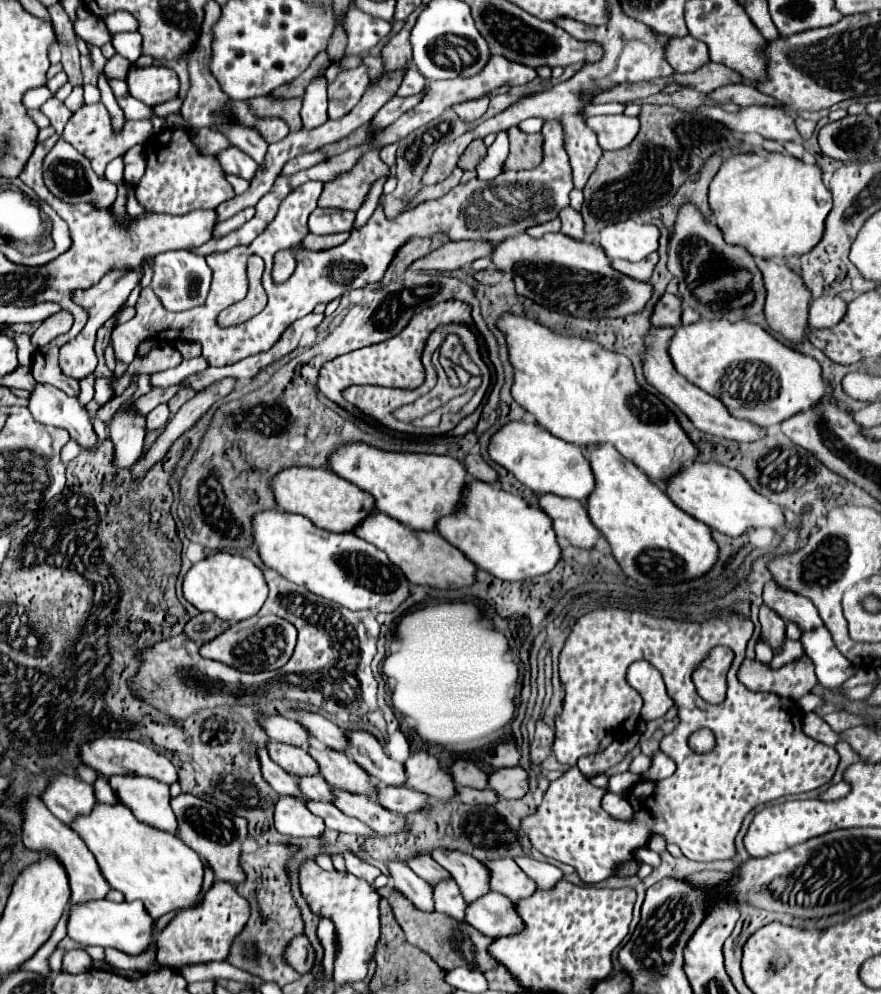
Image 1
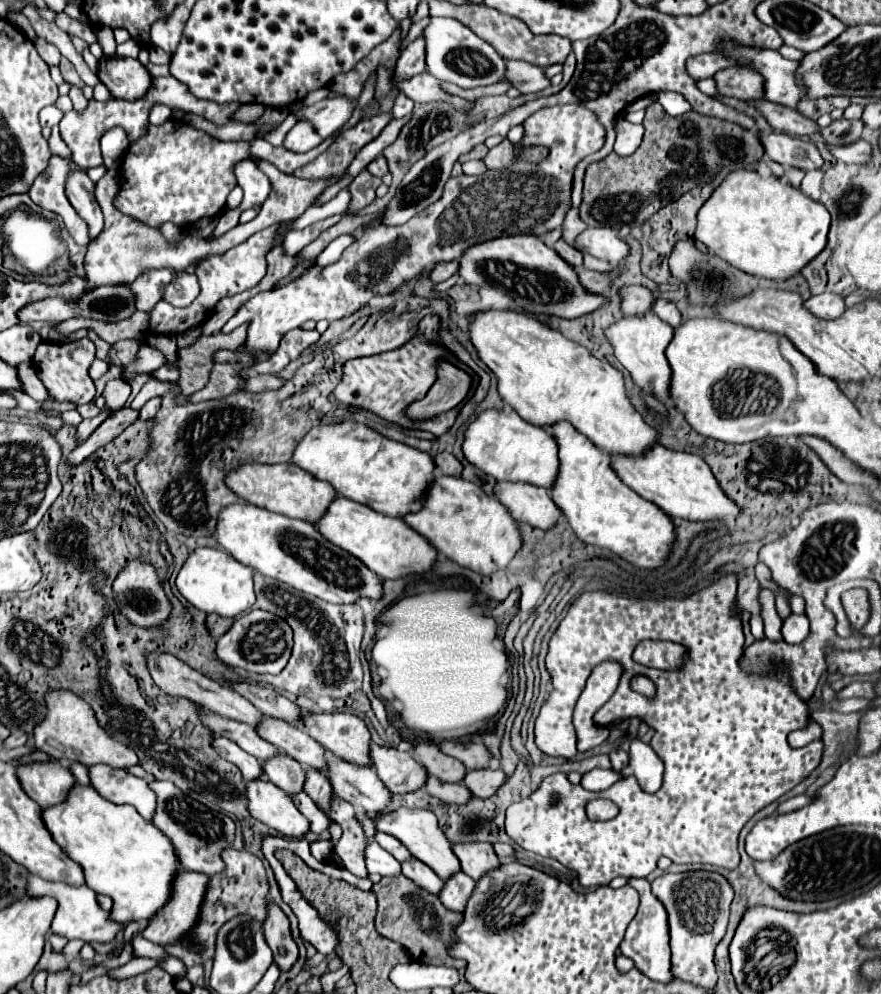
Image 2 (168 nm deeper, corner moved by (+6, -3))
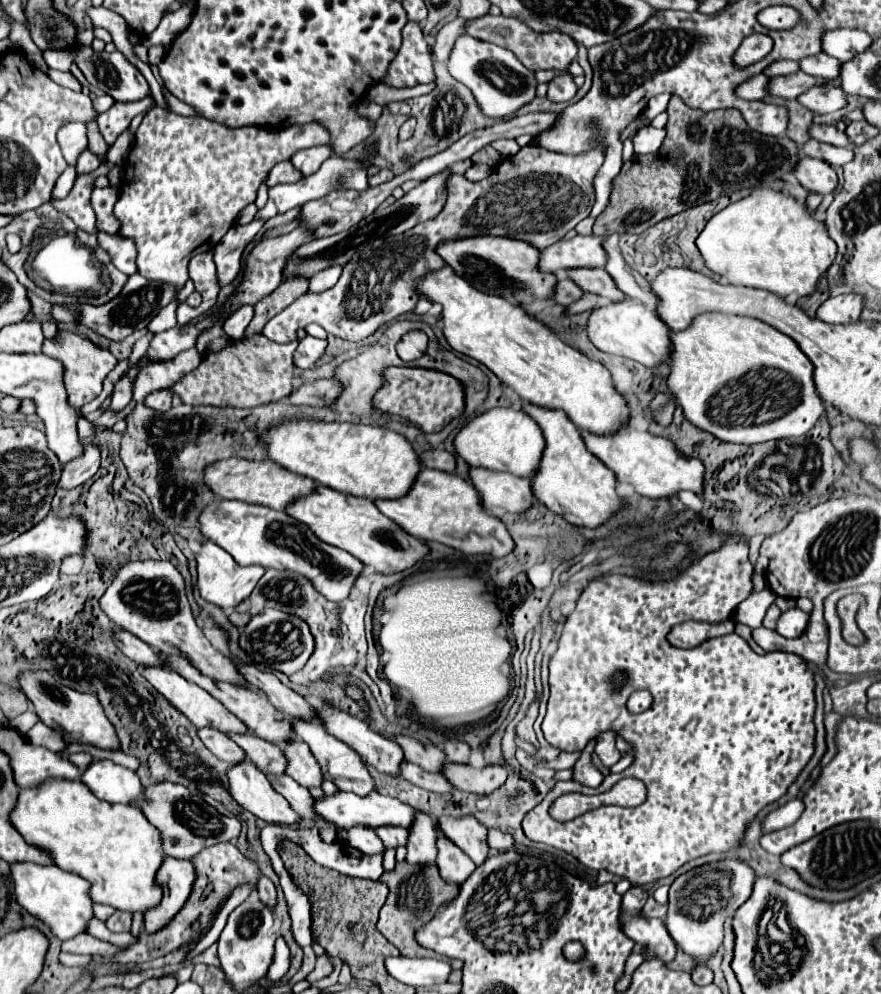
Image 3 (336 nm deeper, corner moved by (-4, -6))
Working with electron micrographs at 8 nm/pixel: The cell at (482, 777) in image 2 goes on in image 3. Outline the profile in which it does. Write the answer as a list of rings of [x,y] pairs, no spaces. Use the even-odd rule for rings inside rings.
[[[447,763],[447,767],[441,771],[455,789],[469,791],[475,795],[489,795],[495,789],[499,789],[507,779],[507,769],[503,765],[489,765],[485,769],[475,769],[471,765],[453,765]]]

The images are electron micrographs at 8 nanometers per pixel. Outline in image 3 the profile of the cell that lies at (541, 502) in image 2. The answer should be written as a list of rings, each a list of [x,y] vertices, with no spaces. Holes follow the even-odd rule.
[[[475,467],[471,469],[471,479],[487,511],[501,509],[507,513],[523,513],[535,503],[535,495],[531,493],[531,479]]]

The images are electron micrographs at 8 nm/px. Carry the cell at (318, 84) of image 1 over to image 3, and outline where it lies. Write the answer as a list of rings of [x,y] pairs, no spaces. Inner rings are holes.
[[[317,145],[317,147],[307,147],[307,149],[301,149],[297,151],[293,157],[291,157],[291,163],[303,173],[303,175],[311,175],[315,173],[321,163],[331,155],[331,147],[329,145]]]

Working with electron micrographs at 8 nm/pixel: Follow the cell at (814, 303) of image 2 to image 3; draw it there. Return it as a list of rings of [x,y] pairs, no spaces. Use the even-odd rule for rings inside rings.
[[[837,295],[829,297],[819,309],[817,317],[827,323],[855,323],[859,321],[863,309],[863,297],[861,295]]]

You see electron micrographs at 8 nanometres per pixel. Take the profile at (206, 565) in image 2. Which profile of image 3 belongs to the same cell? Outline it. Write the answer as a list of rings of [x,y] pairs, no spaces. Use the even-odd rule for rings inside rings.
[[[207,541],[207,543],[203,543],[201,553],[197,555],[197,573],[199,573],[197,575],[197,587],[199,587],[201,597],[207,603],[213,603],[213,605],[221,607],[223,611],[233,611],[239,603],[243,603],[251,595],[257,581],[263,577],[265,569],[259,567],[259,565],[241,567],[241,565],[235,563],[235,559],[225,549]]]

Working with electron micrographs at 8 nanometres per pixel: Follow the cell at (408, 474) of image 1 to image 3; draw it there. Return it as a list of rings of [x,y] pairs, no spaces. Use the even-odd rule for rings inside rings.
[[[299,419],[293,423],[281,423],[279,427],[267,431],[261,439],[269,445],[269,459],[281,467],[297,475],[311,477],[335,491],[371,501],[405,497],[423,467],[413,445],[403,435],[387,427],[357,423],[311,423]]]

